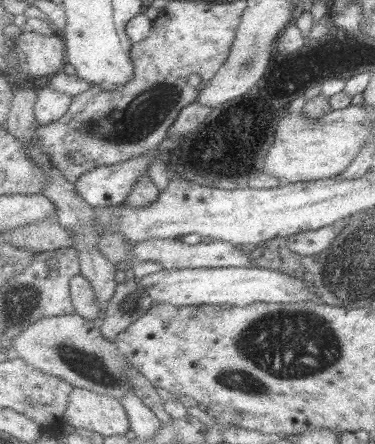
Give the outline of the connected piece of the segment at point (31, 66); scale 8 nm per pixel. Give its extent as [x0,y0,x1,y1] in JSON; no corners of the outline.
[16,29,67,80]

